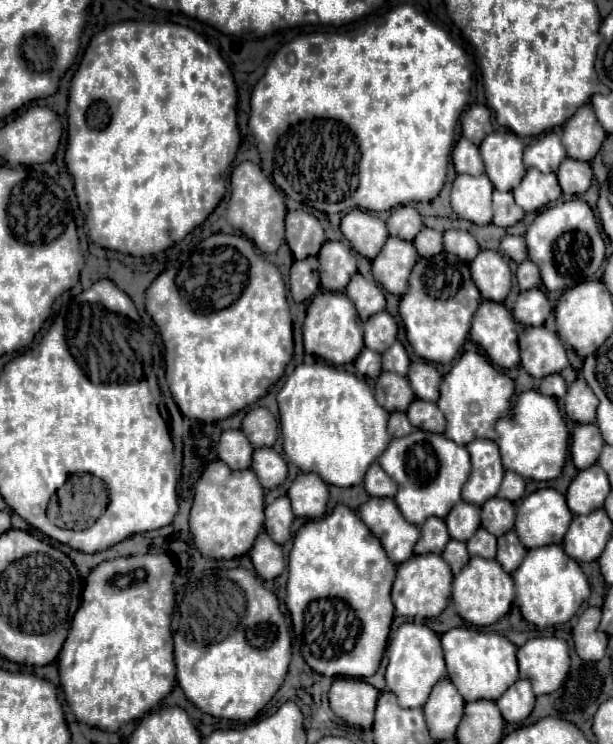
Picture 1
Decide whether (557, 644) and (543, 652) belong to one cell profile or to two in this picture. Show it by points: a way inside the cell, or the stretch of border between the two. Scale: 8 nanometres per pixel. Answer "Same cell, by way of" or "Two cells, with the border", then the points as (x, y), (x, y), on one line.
Same cell, by way of (550, 651)

